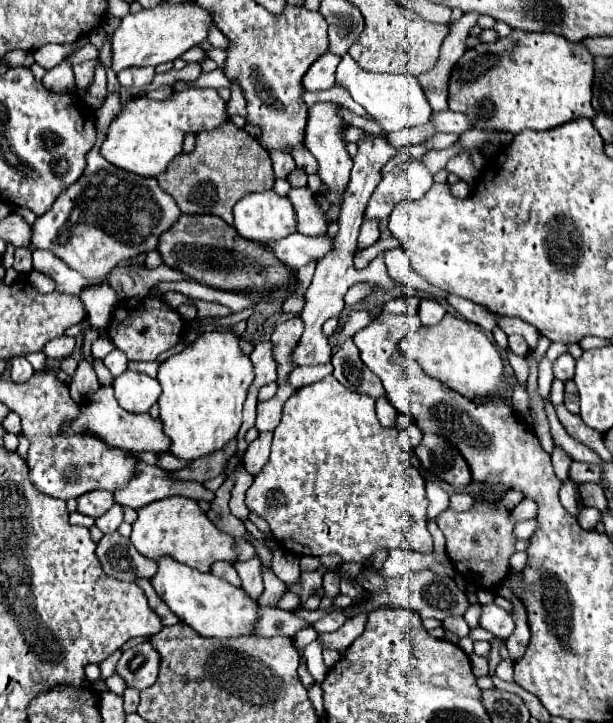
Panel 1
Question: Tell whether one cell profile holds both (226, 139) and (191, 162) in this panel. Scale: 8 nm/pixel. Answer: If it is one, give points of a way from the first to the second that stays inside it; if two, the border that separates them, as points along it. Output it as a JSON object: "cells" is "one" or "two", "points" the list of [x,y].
{"cells":"one","points":[[206,146]]}

